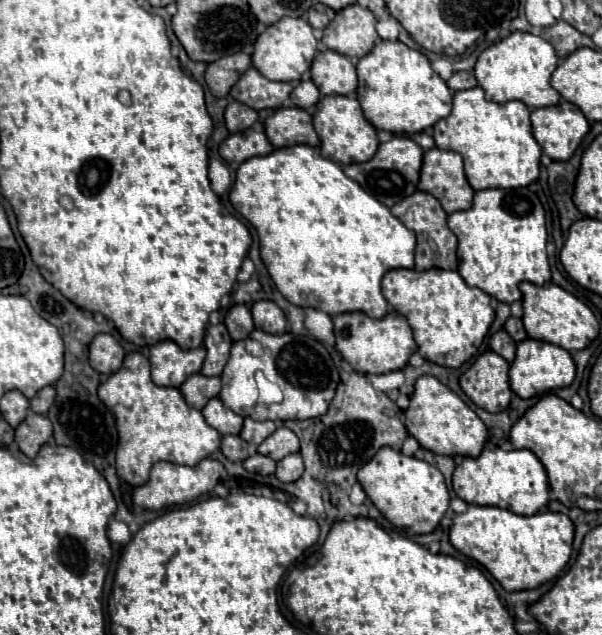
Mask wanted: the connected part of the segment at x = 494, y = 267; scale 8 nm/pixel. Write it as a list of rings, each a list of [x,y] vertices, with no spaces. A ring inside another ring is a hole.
[[[489,188],[475,192],[473,206],[447,216],[447,226],[459,240],[459,274],[469,286],[481,288],[499,302],[521,300],[519,282],[547,284],[551,270],[547,262],[545,212],[539,198],[527,188]]]

